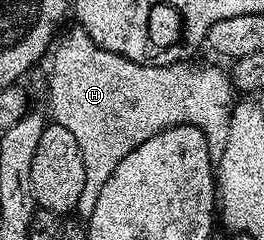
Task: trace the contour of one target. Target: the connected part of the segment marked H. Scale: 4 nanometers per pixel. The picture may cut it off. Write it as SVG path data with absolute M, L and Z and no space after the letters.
M75 26L72 29L72 32L64 31L58 37L53 55L50 57L50 119L65 126L65 130L69 130L73 138L77 138L77 146L81 146L81 158L85 162L85 190L81 190L81 198L77 198L77 206L74 209L80 216L80 221L86 222L91 219L93 206L97 206L97 194L101 194L101 186L109 182L109 174L117 170L117 162L121 162L125 154L141 146L141 142L153 138L155 134L161 134L163 130L182 124L200 128L207 136L212 161L217 162L221 158L225 142L229 142L231 110L237 103L236 93L231 87L231 77L224 69L222 72L219 68L190 68L190 63L187 62L166 66L138 64L97 46L84 28Z

